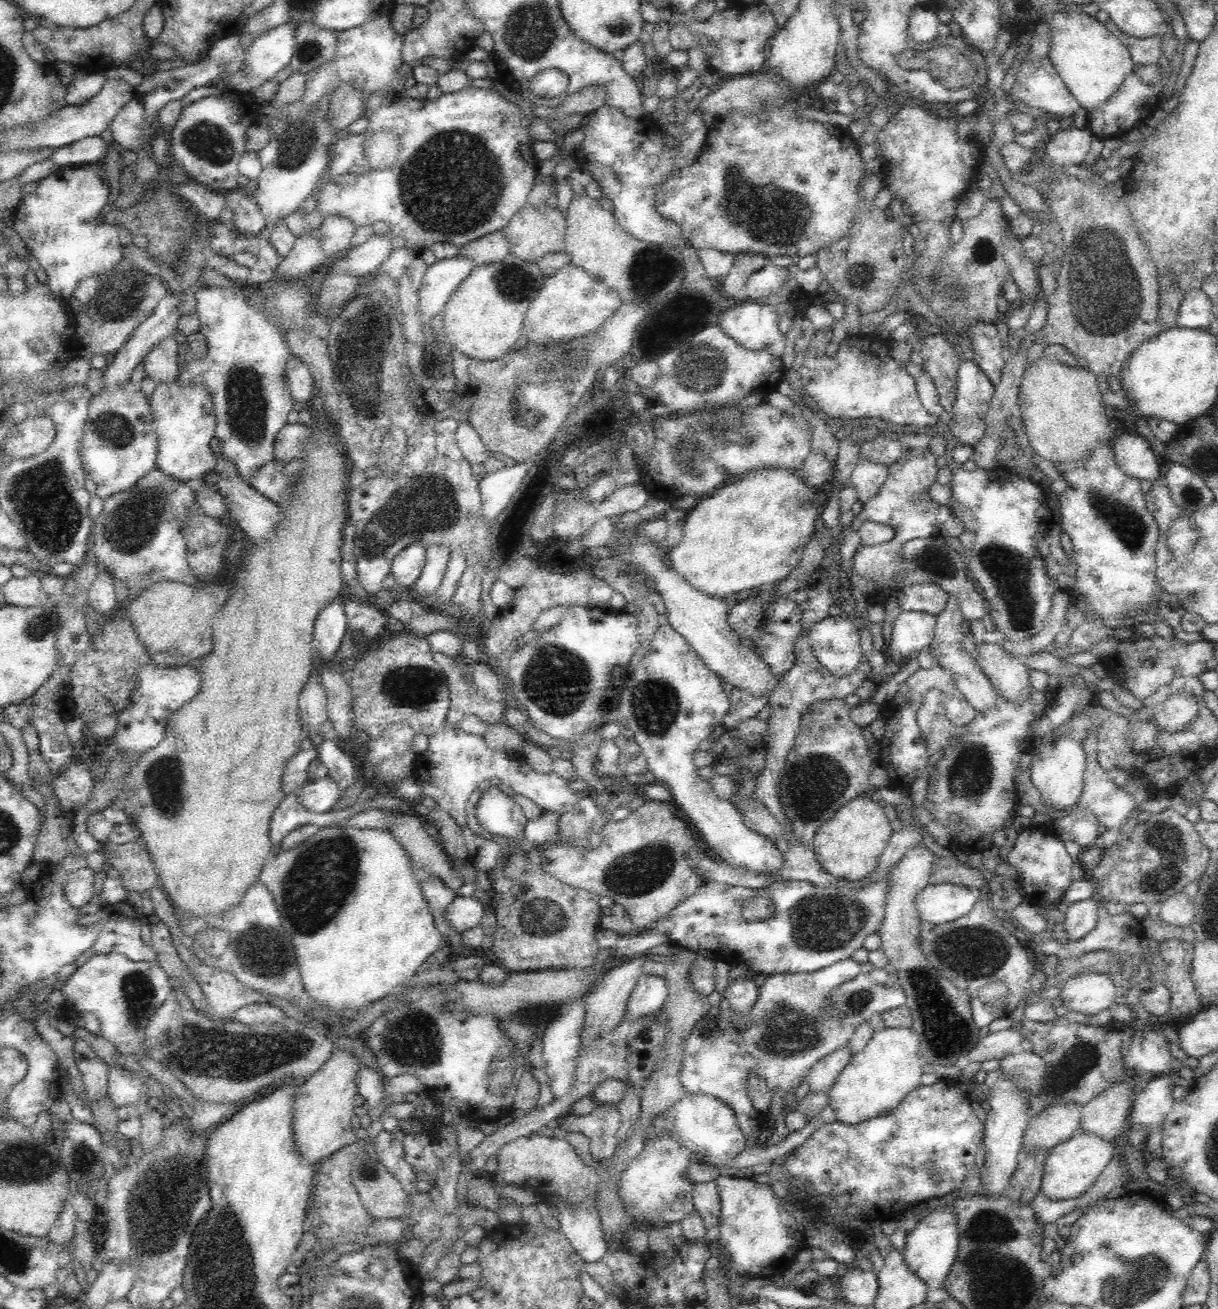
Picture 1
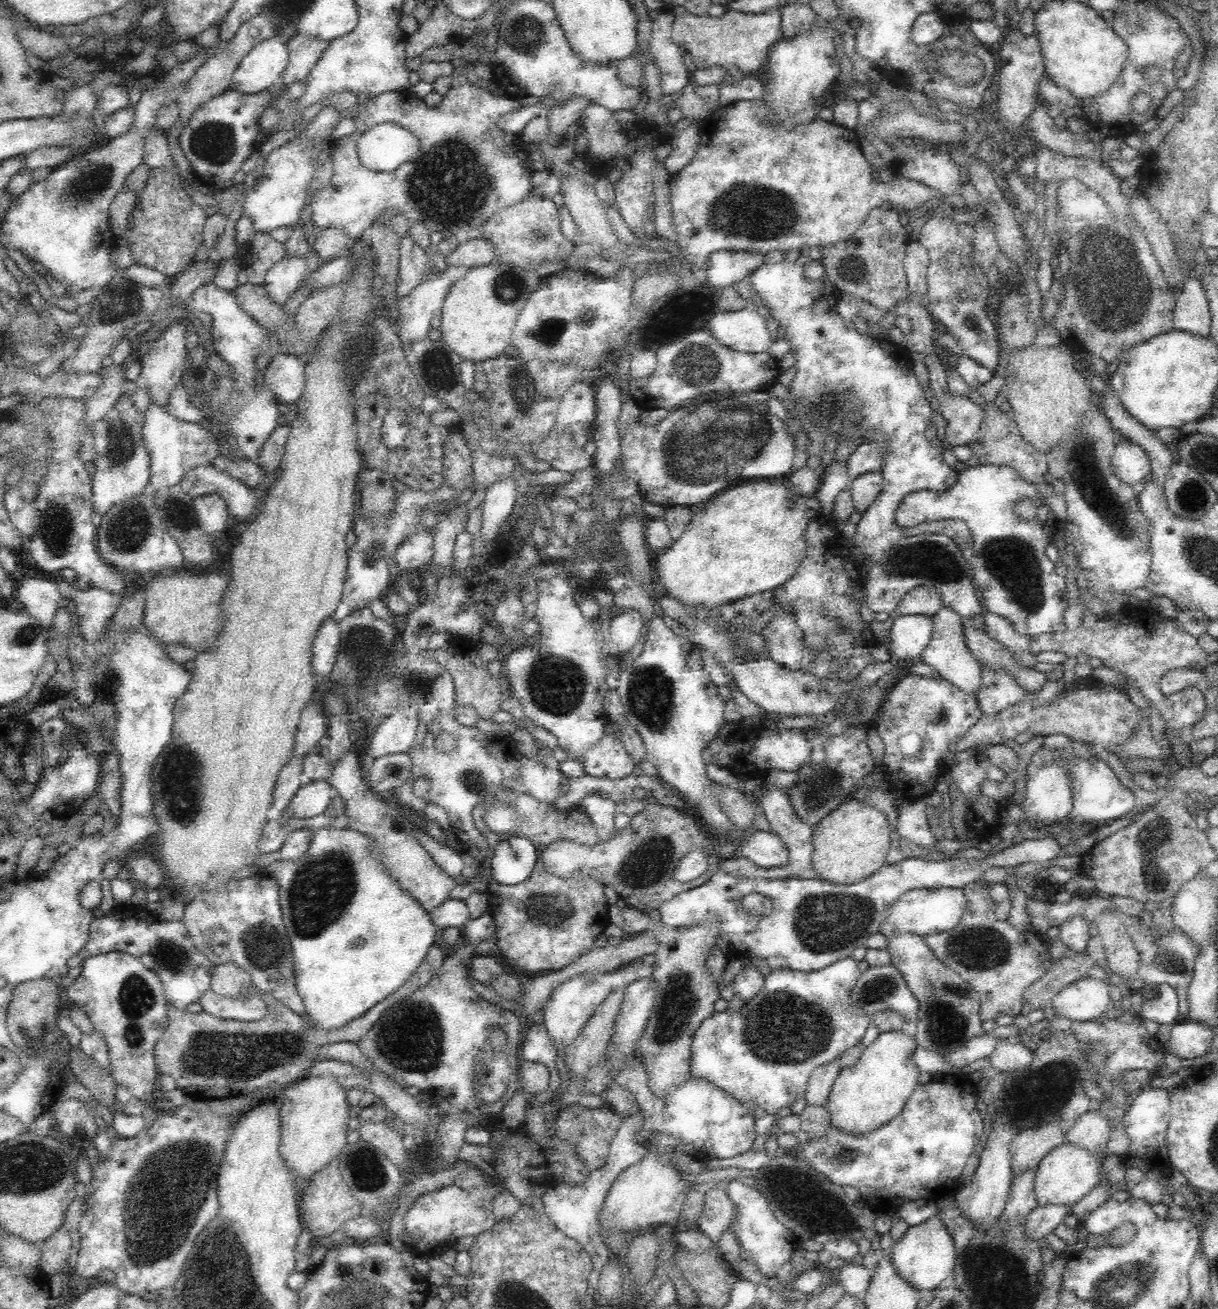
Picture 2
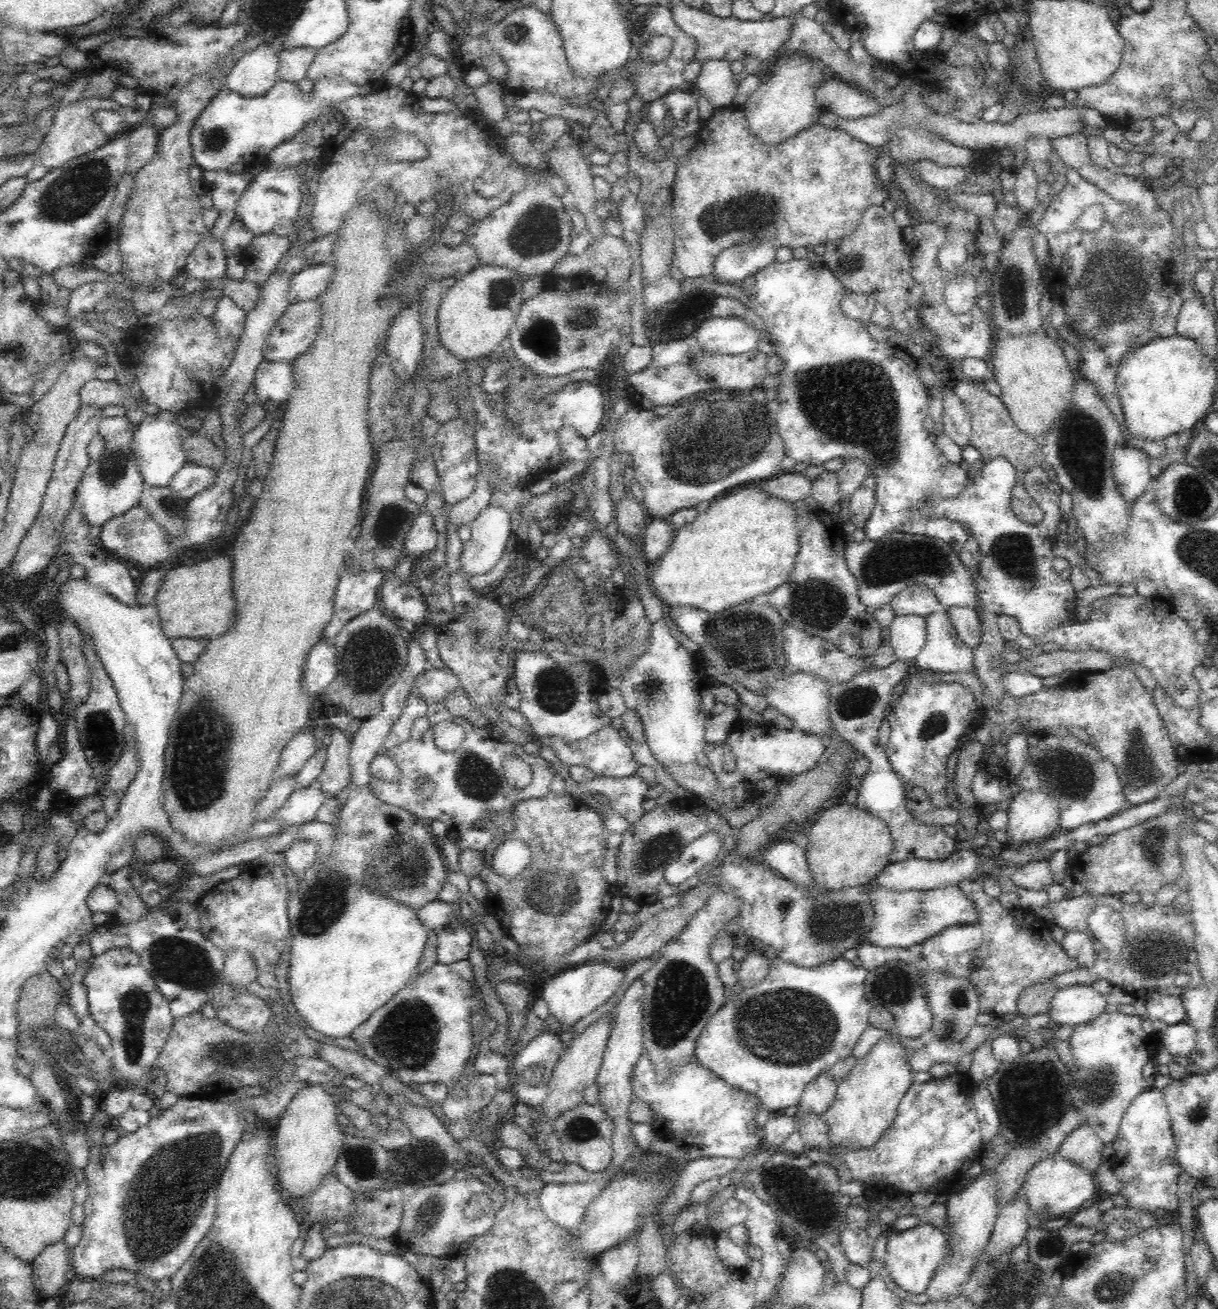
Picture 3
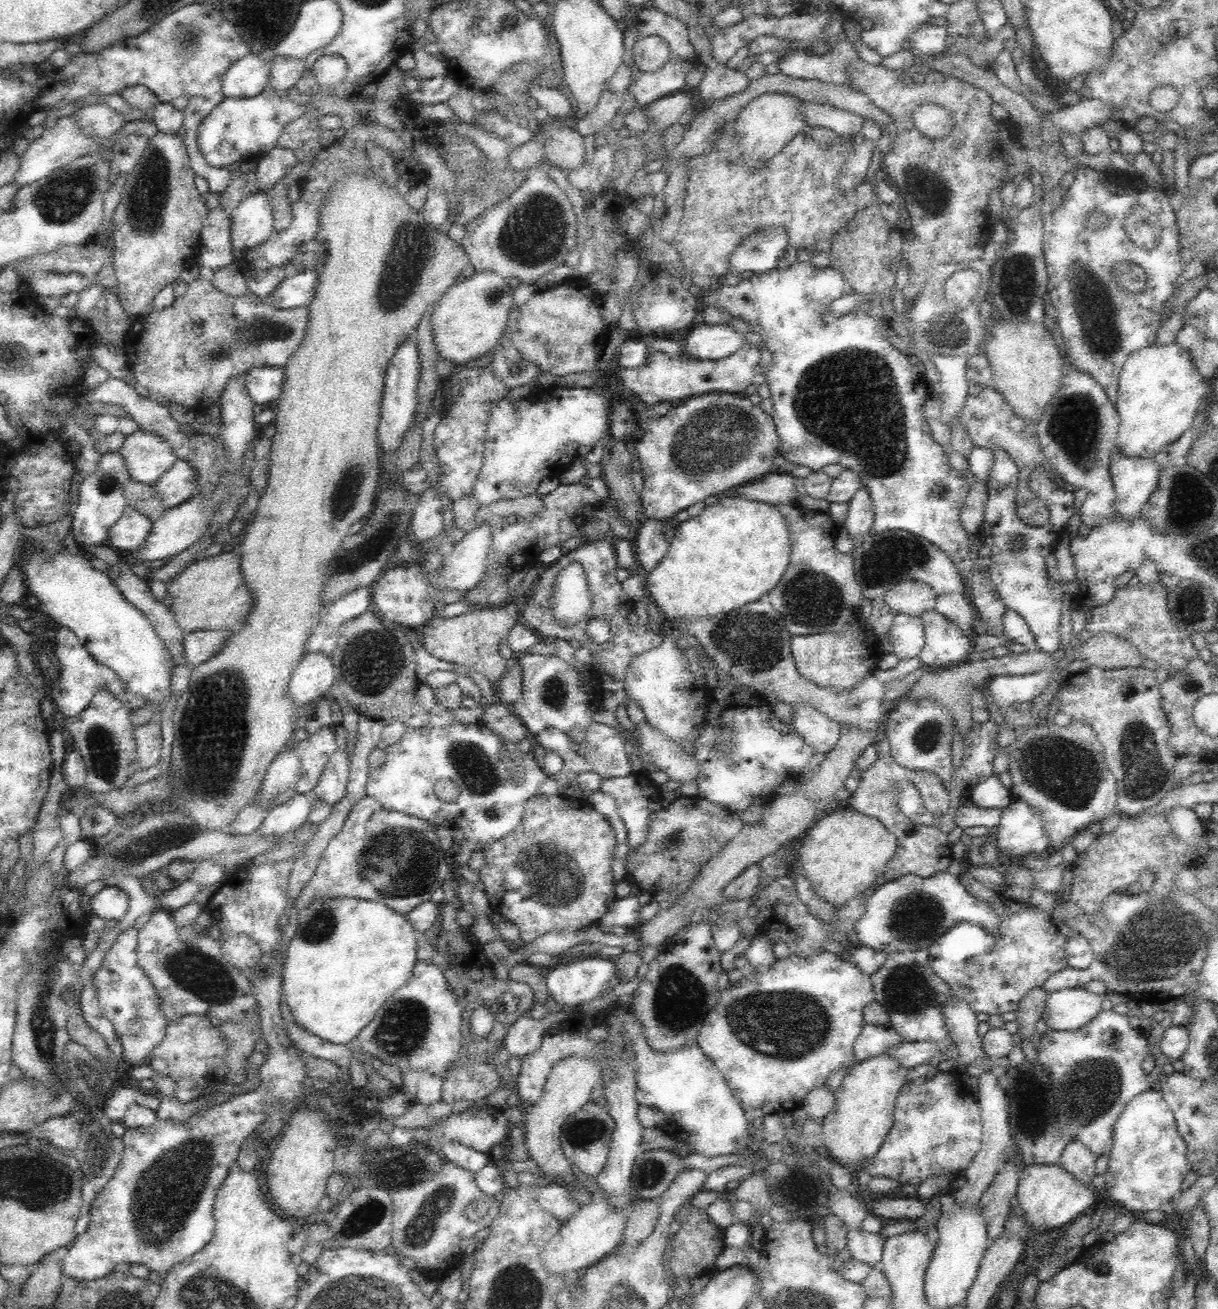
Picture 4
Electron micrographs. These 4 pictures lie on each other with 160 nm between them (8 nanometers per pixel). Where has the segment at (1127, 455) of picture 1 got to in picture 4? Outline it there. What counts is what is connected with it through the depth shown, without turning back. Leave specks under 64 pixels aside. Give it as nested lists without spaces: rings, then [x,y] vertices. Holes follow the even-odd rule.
[[[1115,450],[1111,454],[1109,469],[1115,490],[1114,518],[1134,519],[1142,515],[1142,509],[1156,490],[1160,476],[1160,467],[1153,457],[1132,458]]]

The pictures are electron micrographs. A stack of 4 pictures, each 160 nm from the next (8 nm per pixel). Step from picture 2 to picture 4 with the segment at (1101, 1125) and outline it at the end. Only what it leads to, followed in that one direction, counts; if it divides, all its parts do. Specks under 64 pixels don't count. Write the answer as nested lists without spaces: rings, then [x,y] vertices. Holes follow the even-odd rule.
[[[1070,1141],[1064,1148],[1057,1165],[1076,1177],[1080,1183],[1091,1186],[1092,1180],[1097,1175],[1095,1162],[1097,1156],[1078,1141]]]

